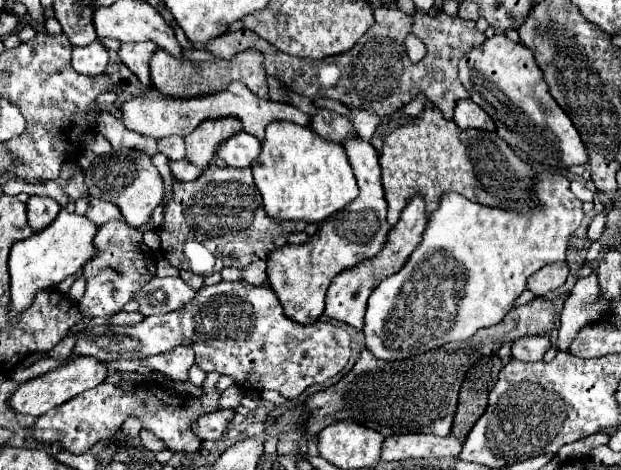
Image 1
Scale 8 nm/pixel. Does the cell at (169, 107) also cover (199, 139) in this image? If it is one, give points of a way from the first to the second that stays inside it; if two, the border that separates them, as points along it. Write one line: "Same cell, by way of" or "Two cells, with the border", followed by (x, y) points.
Two cells, with the border (185, 137), (188, 134), (194, 132), (194, 130), (204, 120), (221, 117), (239, 118), (243, 124), (243, 131)

